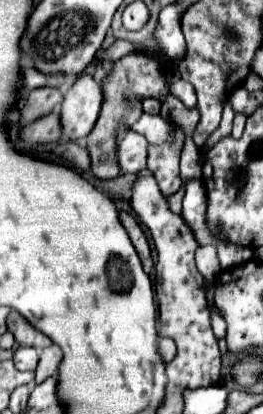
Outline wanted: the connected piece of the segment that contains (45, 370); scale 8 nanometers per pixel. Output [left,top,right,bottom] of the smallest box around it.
[35,345,63,383]

